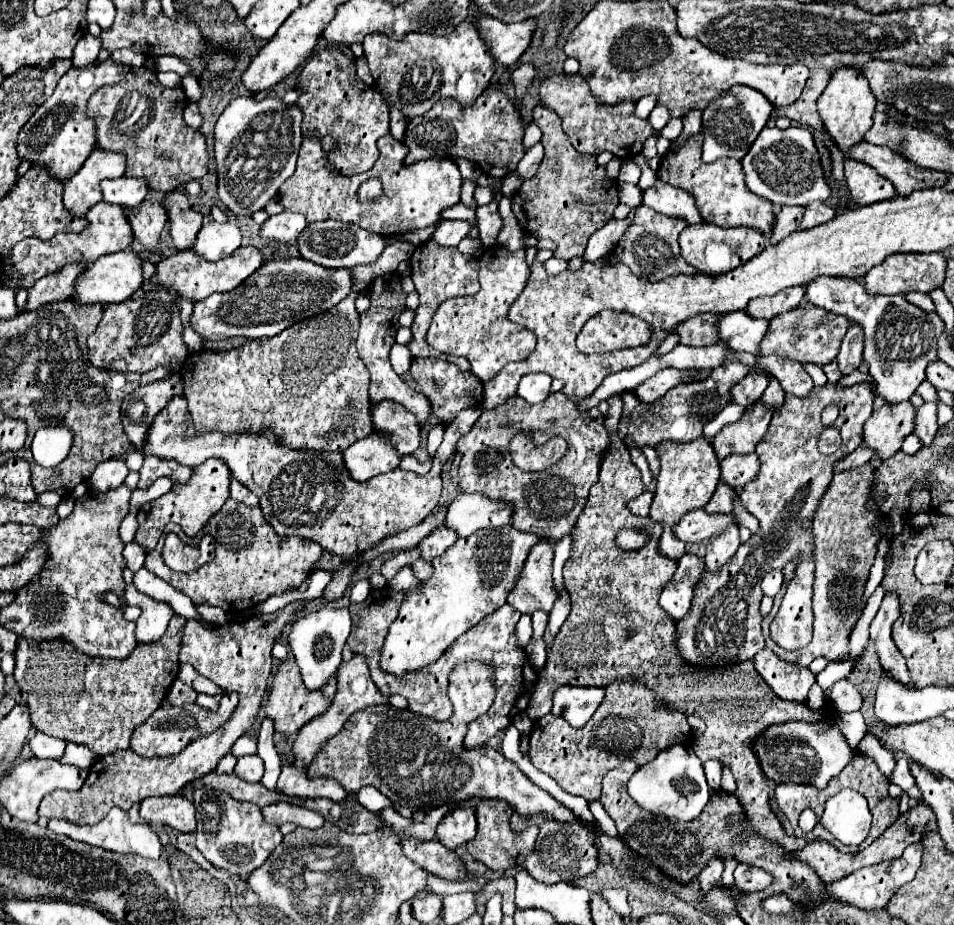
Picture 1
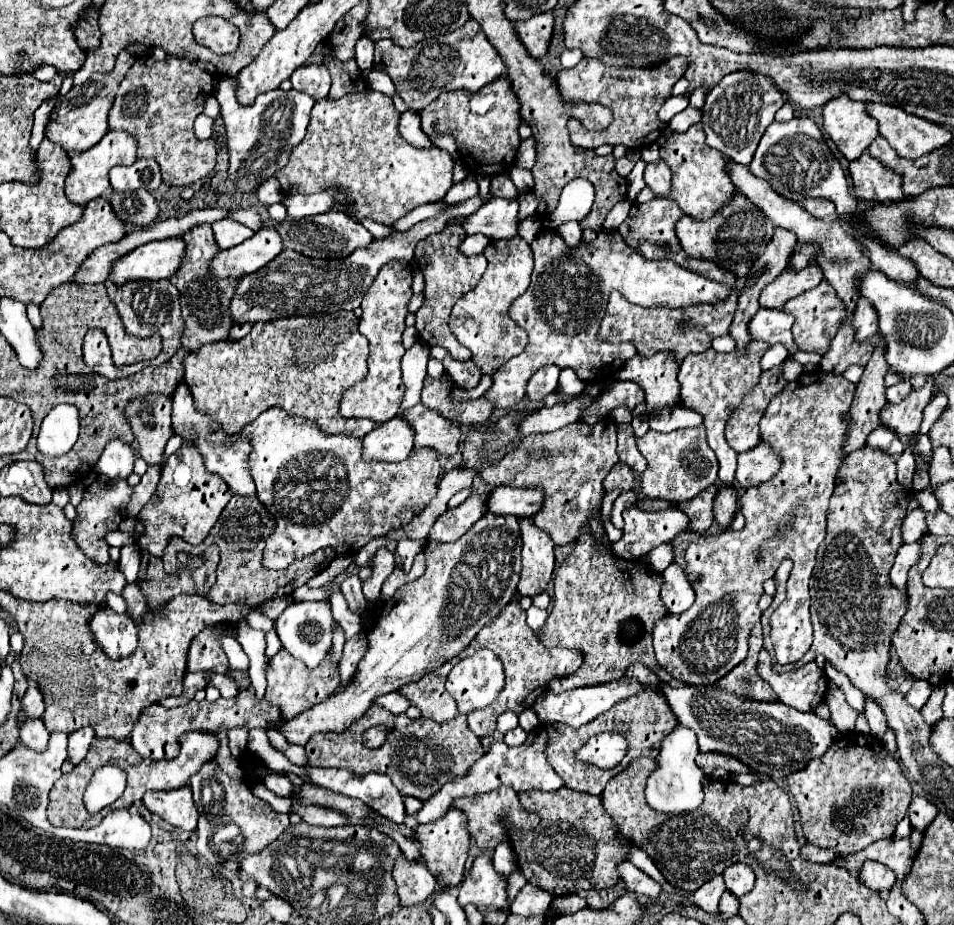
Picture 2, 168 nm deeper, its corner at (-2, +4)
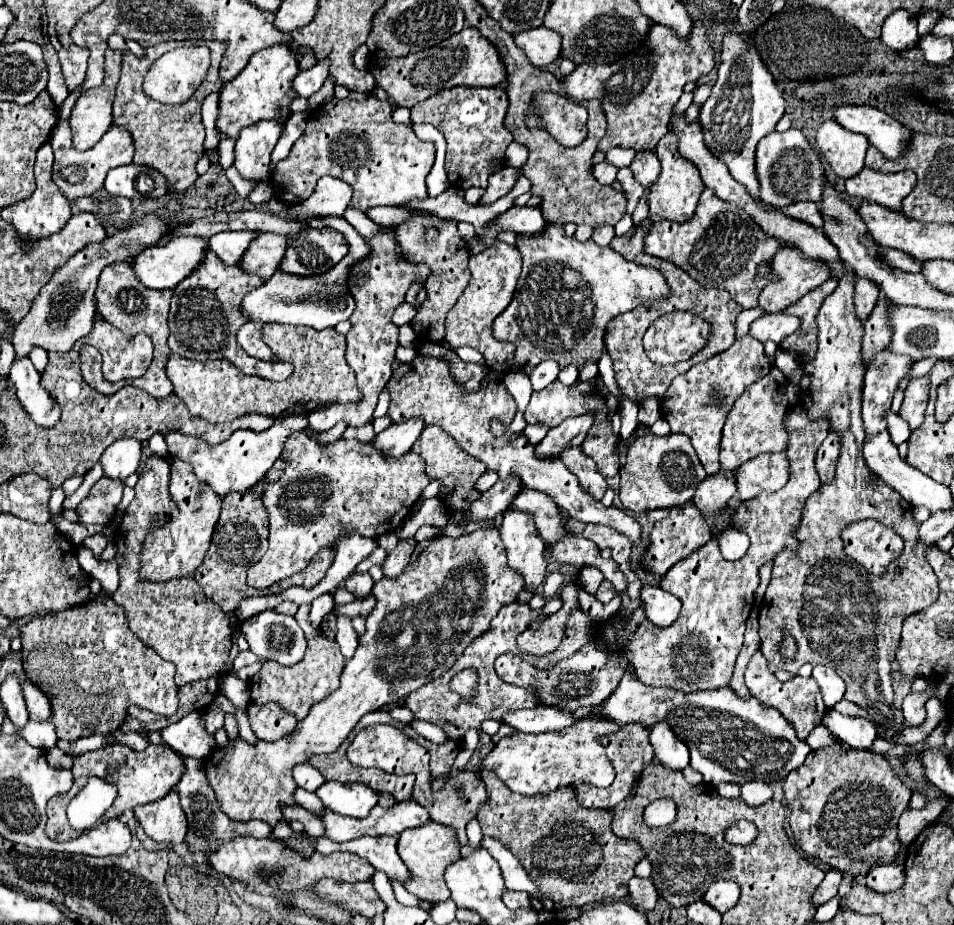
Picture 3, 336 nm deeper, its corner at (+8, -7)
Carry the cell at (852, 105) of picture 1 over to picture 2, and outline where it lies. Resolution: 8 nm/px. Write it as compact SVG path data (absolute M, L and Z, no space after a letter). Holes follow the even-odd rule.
M845 93L823 105L823 129L849 161L855 161L879 135L877 121L867 113L865 103L851 101Z

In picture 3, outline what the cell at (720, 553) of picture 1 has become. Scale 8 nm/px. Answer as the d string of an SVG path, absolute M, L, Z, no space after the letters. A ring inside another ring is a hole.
M721 470L717 472L717 476L707 476L697 486L693 502L703 514L717 514L727 506L735 492L737 492L735 474Z

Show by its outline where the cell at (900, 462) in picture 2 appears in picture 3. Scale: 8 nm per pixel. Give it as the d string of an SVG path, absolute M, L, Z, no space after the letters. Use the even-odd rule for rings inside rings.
M891 409L887 411L887 422L893 444L899 446L909 439L911 435L909 425L898 414L893 413Z

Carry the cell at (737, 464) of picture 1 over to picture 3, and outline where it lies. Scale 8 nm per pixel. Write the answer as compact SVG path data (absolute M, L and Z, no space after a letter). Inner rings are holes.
M785 452L777 454L761 454L741 466L739 472L735 472L737 478L737 490L741 500L751 500L759 492L767 490L779 490L789 480L789 460Z

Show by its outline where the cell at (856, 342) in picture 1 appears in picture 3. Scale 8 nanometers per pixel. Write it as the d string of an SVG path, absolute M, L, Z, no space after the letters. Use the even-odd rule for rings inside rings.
M861 278L855 280L855 308L861 320L869 318L871 310L877 304L877 298L879 298L877 284L873 284L871 280L861 280Z

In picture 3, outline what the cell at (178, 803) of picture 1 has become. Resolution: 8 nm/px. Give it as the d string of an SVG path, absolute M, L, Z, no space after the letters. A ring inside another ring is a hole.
M171 790L165 798L137 806L135 818L149 838L165 844L181 844L187 834L187 818L177 800L177 792Z

